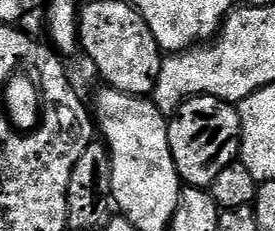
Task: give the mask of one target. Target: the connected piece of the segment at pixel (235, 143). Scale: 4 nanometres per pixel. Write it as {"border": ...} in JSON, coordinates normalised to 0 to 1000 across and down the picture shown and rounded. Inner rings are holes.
{"border":[[[709,411],[676,433],[622,502],[611,541],[618,593],[618,662],[633,680],[633,714],[647,732],[658,779],[687,810],[767,814],[778,766],[822,732],[822,714],[862,701],[873,662],[873,485],[847,450],[775,411]]]}

